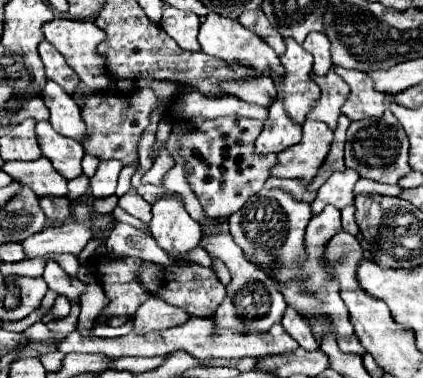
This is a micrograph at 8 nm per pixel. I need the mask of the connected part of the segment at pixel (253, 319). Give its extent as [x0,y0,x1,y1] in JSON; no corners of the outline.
[201,234,287,332]

